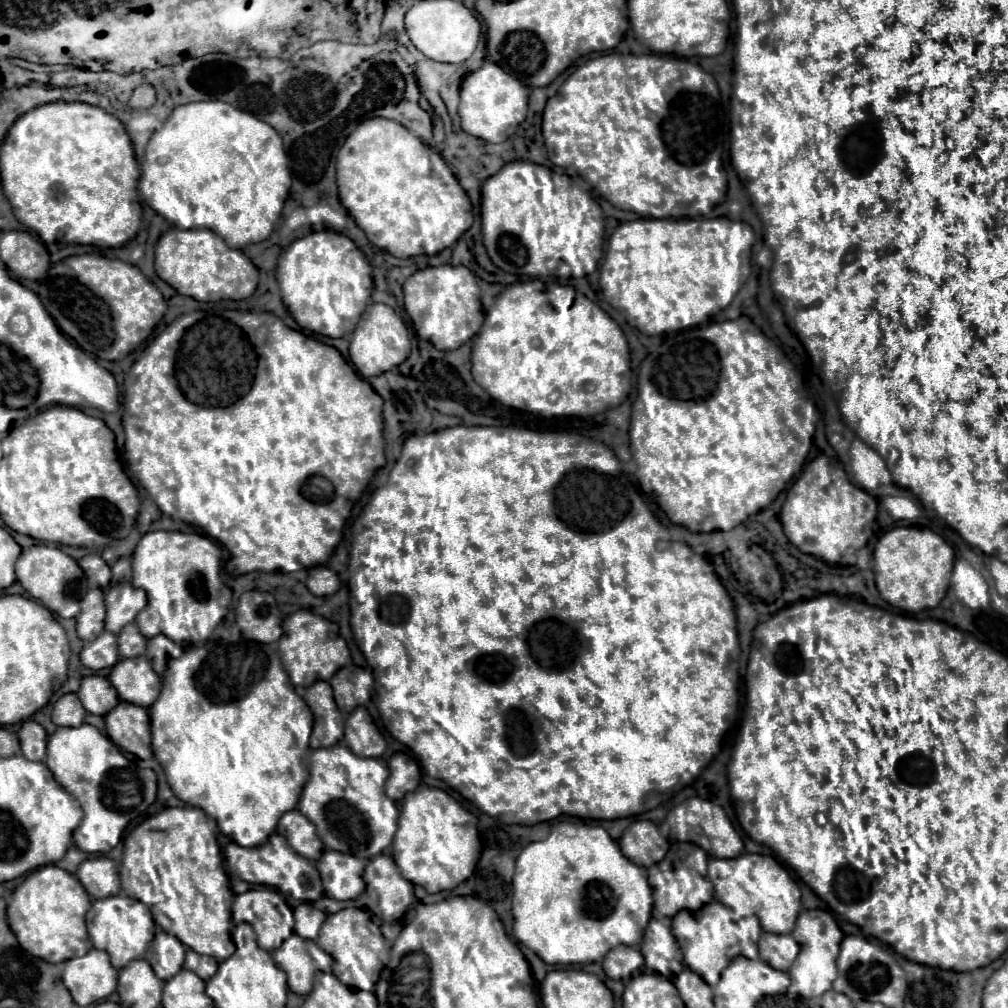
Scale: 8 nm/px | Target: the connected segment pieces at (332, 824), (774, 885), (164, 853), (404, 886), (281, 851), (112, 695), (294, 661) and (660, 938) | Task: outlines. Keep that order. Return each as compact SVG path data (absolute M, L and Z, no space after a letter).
M344 746L318 748L310 756L310 778L302 790L298 810L316 824L326 848L372 858L392 844L398 822L396 804L384 794L388 768L376 758L360 758Z
M742 854L732 860L710 858L708 878L714 884L714 898L740 916L758 916L762 930L772 934L790 934L800 914L800 888L788 870L772 856Z
M192 806L166 808L138 824L124 839L123 845L120 882L126 896L144 902L150 908L154 922L194 952L214 956L216 960L230 958L236 950L230 936L230 906L234 894L224 872L214 822L204 810Z
M380 854L380 856L372 858L365 868L364 880L366 888L368 888L368 894L366 894L365 888L359 898L340 902L352 902L353 907L367 908L385 923L391 924L402 920L408 907L412 904L412 900L414 900L414 888L406 878L400 876L400 872L396 870L396 864L392 862L392 858L386 856L386 854Z
M272 834L266 844L256 846L256 848L244 848L244 846L238 846L236 842L230 842L224 850L224 856L226 856L228 872L242 878L244 882L272 886L272 888L280 890L282 894L288 894L288 896L292 896L296 900L304 900L304 902L314 902L324 894L320 874L318 874L314 862L296 854L288 846L288 842L284 842L284 838L280 834Z
M86 676L78 690L78 698L82 700L82 706L90 714L100 714L100 716L104 716L120 702L116 688L104 676Z
M298 610L284 620L284 638L280 640L280 654L286 672L294 686L308 686L318 680L330 680L336 670L350 662L350 652L344 638L338 632L338 626L322 616L312 614L310 610Z
M654 918L650 920L640 950L646 960L646 968L652 972L658 972L666 978L674 978L676 974L680 974L680 970L684 970L680 946L674 934Z

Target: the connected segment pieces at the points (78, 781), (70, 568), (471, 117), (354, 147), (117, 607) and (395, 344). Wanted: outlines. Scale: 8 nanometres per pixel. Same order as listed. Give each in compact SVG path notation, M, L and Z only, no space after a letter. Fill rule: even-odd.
M90 724L78 728L56 728L48 738L45 764L52 770L56 782L68 790L84 810L84 818L74 830L74 842L88 854L110 852L120 842L124 828L156 800L158 782L154 770L138 768L108 736ZM104 796L110 796L110 806L106 806Z
M44 544L30 546L20 554L16 562L16 580L32 598L62 618L76 618L80 614L80 600L88 592L88 582L78 562L64 554L60 548Z
M486 62L476 72L470 72L460 90L460 120L462 130L482 138L486 142L504 142L526 118L528 112L528 92L530 88L524 86L518 78L506 74L494 62Z
M368 118L346 138L338 154L336 182L340 202L350 212L358 228L364 230L372 244L396 258L410 258L418 254L434 256L452 246L472 226L474 220L470 198L442 156L394 120Z
M118 582L106 592L106 630L118 634L128 622L134 622L146 604L144 590L134 588L130 582Z
M370 304L362 314L350 340L350 360L356 366L356 370L364 378L378 376L402 364L408 356L410 356L410 338L402 318L398 318L396 312L386 304Z

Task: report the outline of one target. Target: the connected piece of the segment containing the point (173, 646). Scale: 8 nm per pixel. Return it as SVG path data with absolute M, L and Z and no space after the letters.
M158 634L154 638L148 640L148 650L146 650L146 658L152 662L152 668L158 672L158 674L164 674L166 670L166 664L170 658L180 658L182 656L182 646L172 642L170 638Z

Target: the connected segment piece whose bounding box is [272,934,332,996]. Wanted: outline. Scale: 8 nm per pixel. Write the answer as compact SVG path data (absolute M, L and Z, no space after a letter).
M292 934L278 950L274 950L272 958L278 968L288 974L288 988L300 996L312 990L314 972L330 972L332 966L332 958L326 952L322 952L312 940L304 942L298 934Z

